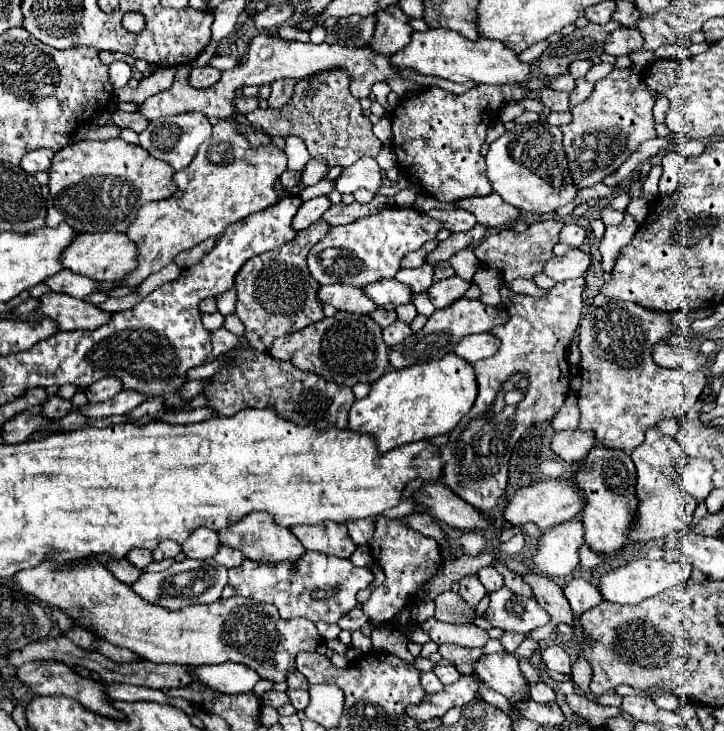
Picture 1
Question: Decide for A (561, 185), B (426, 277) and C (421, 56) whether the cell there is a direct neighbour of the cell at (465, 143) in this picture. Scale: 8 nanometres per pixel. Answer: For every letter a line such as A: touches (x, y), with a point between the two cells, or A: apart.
A: touches (487, 175)
B: apart
C: touches (499, 84)

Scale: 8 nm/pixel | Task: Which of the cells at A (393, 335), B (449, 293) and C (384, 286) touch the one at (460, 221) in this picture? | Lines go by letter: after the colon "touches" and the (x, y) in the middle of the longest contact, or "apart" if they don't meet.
A: apart
B: apart
C: apart

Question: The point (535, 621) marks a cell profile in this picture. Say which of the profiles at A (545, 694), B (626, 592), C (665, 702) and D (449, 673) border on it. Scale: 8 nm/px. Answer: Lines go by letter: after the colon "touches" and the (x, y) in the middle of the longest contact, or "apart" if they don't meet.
A: apart
B: apart
C: apart
D: apart

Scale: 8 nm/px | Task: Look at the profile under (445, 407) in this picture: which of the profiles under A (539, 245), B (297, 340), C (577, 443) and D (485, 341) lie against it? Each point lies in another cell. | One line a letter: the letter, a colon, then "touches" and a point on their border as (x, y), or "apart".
A: apart
B: touches (380, 376)
C: apart
D: touches (461, 358)

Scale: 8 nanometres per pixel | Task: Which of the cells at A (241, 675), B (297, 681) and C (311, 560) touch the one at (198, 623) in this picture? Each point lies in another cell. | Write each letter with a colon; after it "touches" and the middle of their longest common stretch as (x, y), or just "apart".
A: touches (230, 662)
B: touches (287, 673)
C: touches (272, 605)

